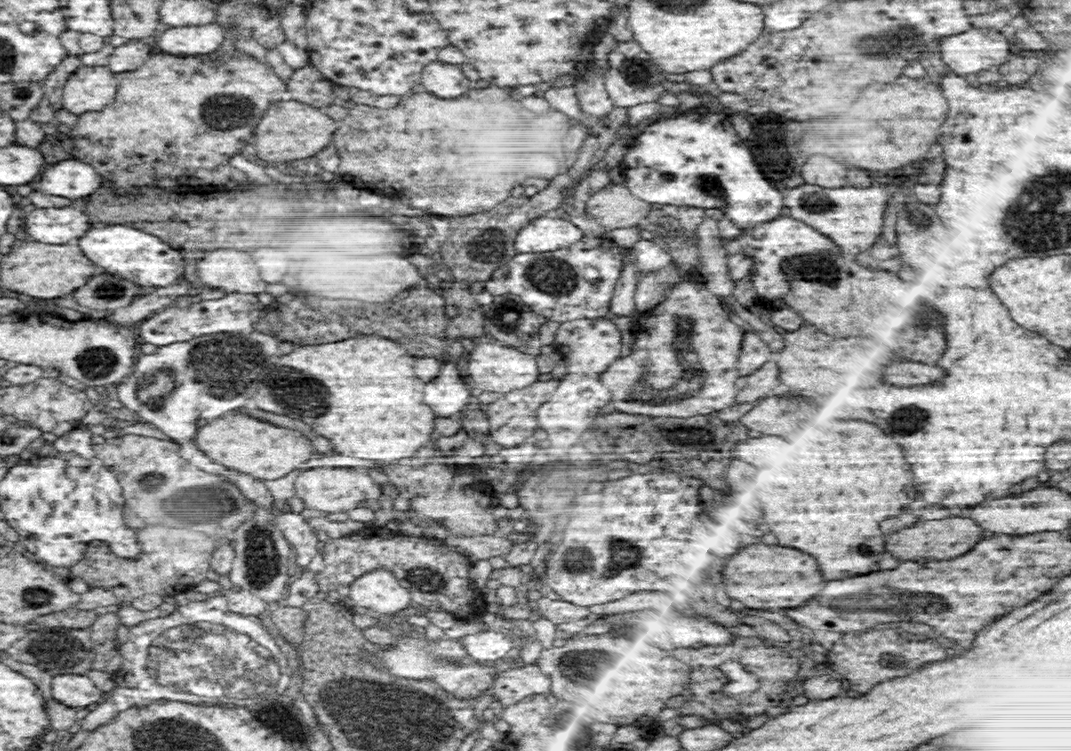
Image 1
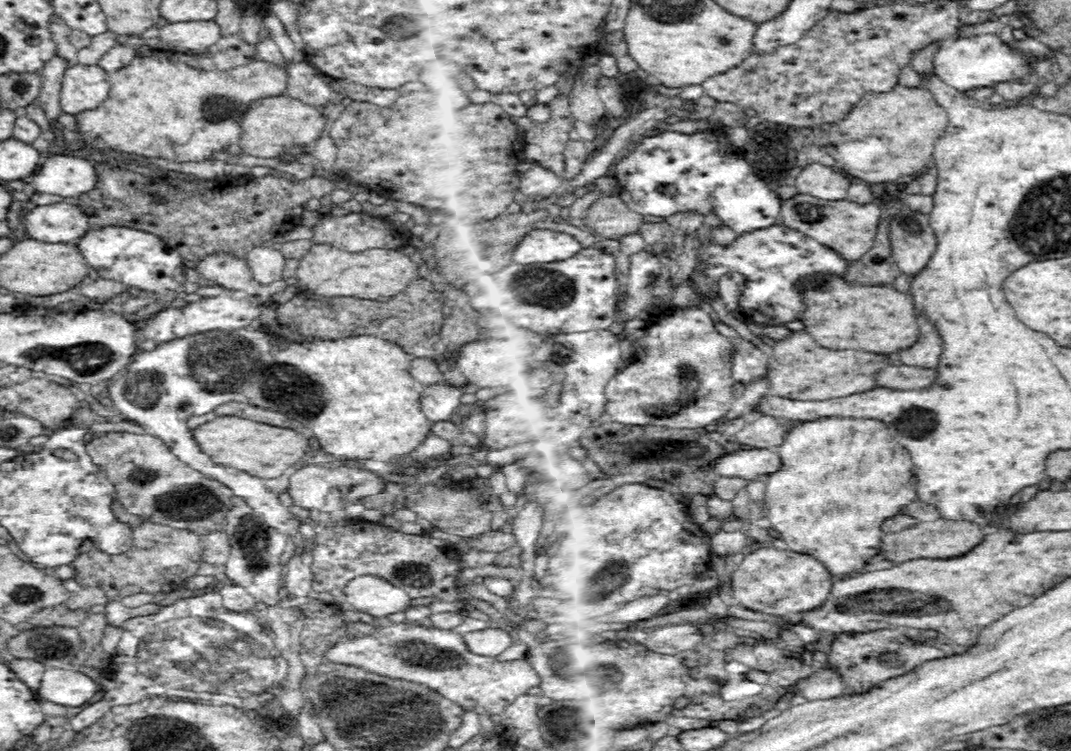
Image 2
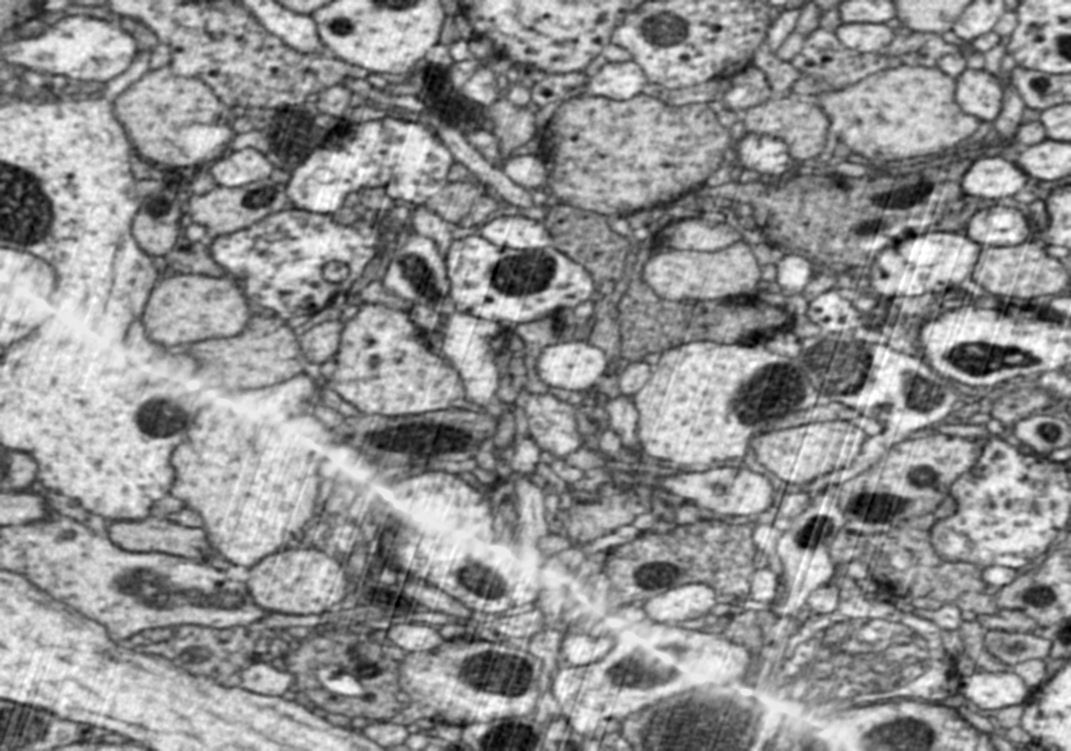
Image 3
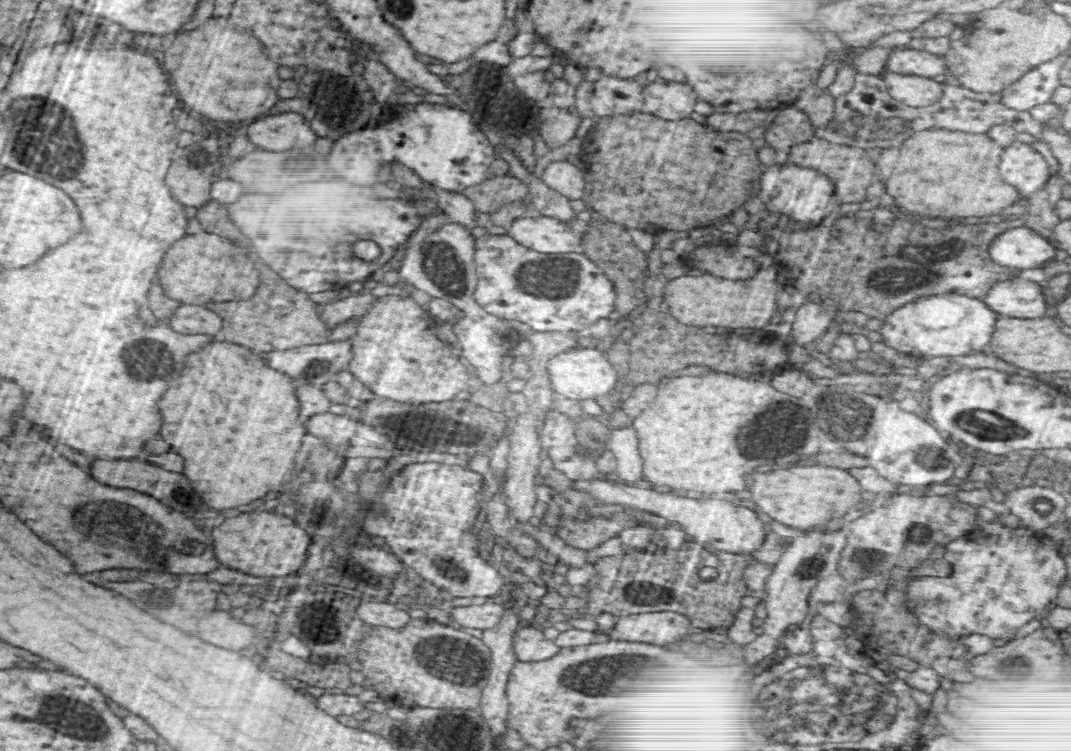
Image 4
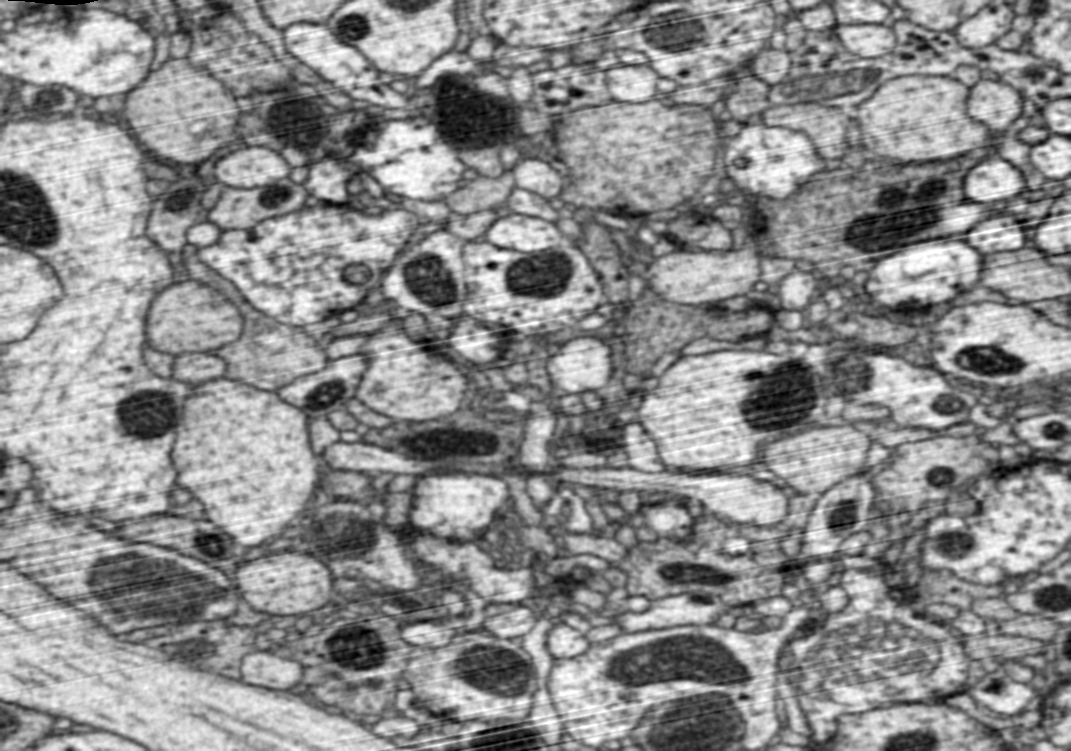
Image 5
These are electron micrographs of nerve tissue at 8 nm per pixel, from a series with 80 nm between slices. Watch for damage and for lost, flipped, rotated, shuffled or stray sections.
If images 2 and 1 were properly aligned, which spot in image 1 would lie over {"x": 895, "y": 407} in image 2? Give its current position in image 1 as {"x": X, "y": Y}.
{"x": 889, "y": 404}

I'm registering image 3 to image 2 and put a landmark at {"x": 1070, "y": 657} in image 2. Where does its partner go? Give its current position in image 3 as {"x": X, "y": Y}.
{"x": 9, "y": 654}

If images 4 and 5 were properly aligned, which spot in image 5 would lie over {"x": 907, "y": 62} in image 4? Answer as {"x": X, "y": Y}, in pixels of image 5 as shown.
{"x": 860, "y": 13}

